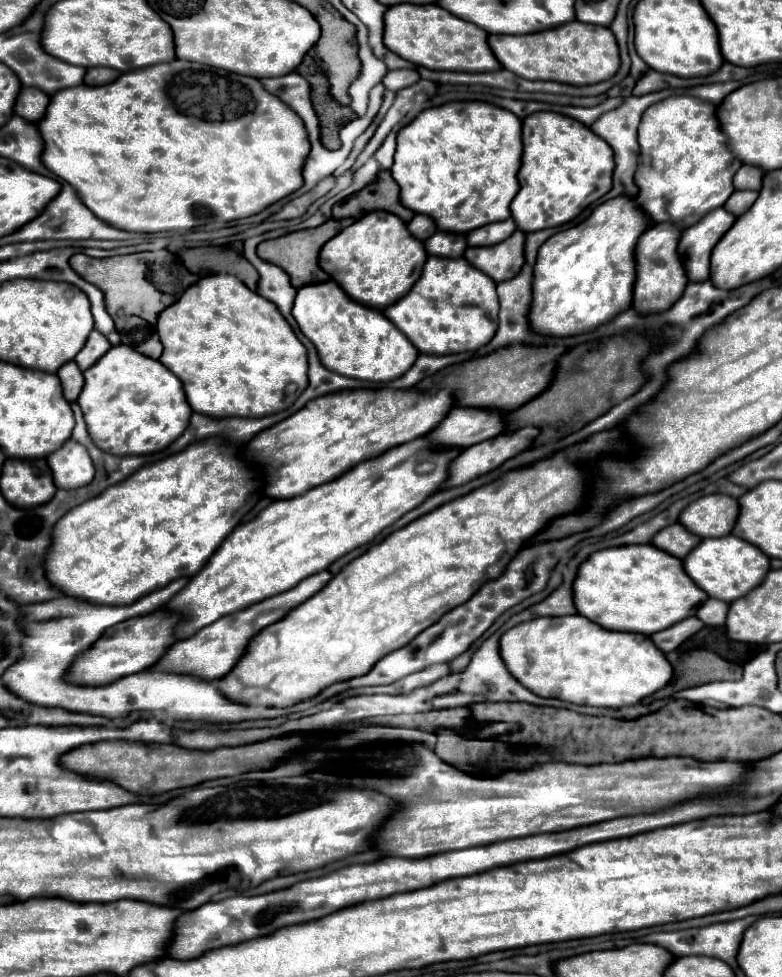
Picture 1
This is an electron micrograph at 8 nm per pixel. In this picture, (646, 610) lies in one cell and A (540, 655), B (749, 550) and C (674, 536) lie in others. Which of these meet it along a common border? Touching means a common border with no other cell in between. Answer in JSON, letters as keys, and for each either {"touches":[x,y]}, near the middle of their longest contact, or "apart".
{"A":{"touches":[609,629]},"B":{"touches":[693,580]},"C":{"touches":[666,552]}}

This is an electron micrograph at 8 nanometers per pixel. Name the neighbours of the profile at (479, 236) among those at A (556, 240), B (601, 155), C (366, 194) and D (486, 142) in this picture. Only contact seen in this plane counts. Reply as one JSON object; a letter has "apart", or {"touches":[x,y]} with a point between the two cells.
{"A":"apart","B":{"touches":[514,222]},"C":"apart","D":{"touches":[487,224]}}

